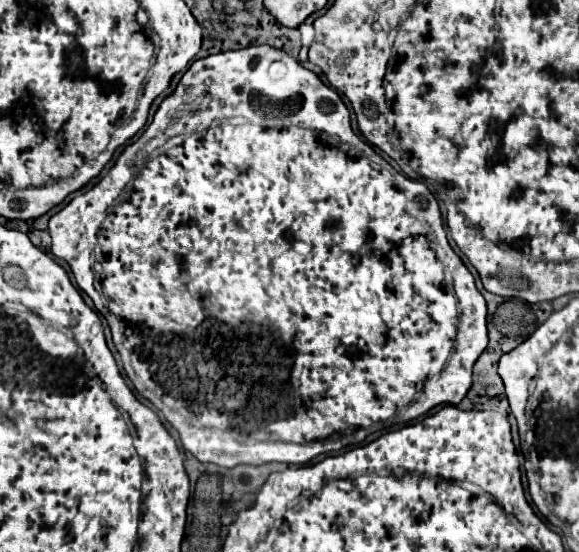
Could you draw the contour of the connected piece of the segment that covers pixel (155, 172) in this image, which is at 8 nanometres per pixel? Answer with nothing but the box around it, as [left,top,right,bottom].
[49,44,487,468]

